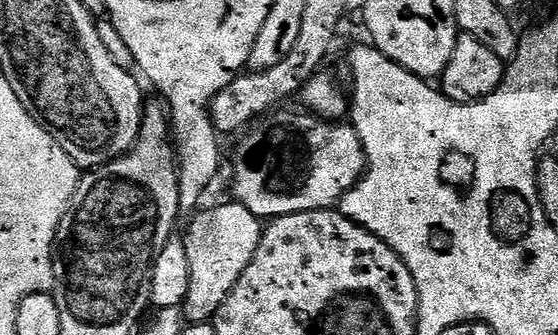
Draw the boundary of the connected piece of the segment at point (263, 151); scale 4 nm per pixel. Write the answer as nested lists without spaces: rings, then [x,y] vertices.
[[[286,110],[267,115],[241,137],[234,152],[233,199],[259,218],[333,209],[366,171],[366,155],[354,125],[320,120],[302,110],[282,111]]]

